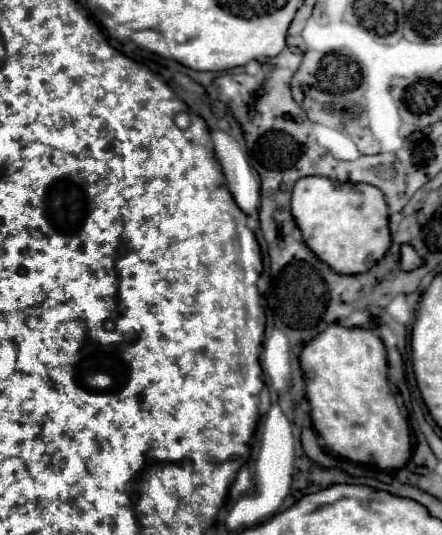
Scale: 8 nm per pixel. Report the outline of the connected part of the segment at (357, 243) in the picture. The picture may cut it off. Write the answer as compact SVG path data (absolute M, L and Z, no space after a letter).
M323 176L299 178L293 188L291 212L305 244L335 272L367 272L389 248L389 208L383 192L371 184L335 182Z

